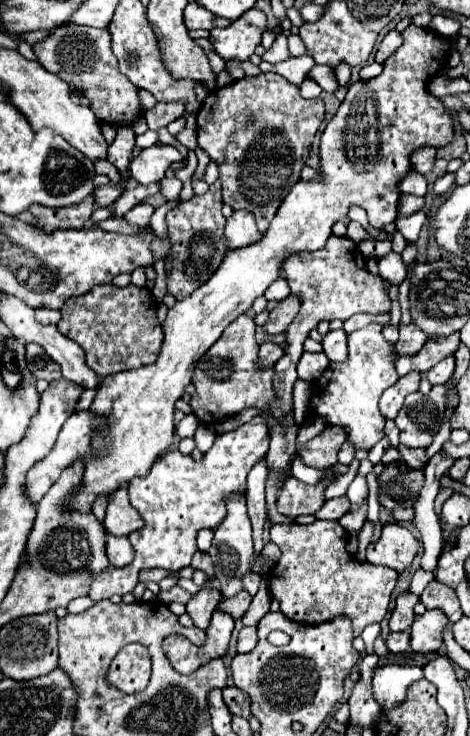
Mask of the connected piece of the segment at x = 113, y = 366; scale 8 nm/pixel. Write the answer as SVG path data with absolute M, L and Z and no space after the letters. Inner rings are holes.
M96 285L86 295L68 299L64 303L64 307L60 309L60 313L62 313L62 319L58 321L60 333L64 333L68 339L76 341L80 347L84 347L88 367L94 369L100 377L136 369L142 365L150 365L156 361L156 357L160 353L164 335L162 335L160 323L156 321L156 301L146 287L142 287L142 289L136 285L128 285L128 287L120 289L114 285Z

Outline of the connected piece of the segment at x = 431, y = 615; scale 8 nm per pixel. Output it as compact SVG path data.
M428 609L424 615L416 617L410 627L410 649L416 653L436 653L448 623L448 617L440 613L440 609Z

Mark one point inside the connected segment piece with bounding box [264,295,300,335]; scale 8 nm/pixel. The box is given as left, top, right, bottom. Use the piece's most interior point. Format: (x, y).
(280, 317)

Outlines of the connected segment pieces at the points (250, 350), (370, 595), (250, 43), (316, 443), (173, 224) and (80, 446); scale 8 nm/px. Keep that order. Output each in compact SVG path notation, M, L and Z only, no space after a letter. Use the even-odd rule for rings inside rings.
M244 313L244 317L232 321L232 325L228 325L228 329L222 333L220 341L216 341L216 345L212 345L204 353L204 357L200 357L196 371L192 375L196 391L190 401L192 413L198 417L200 423L236 415L246 407L264 409L268 403L274 401L272 389L274 367L258 369L258 343L254 339L254 333L256 333L254 317Z
M314 521L312 525L274 523L270 529L270 541L280 547L282 557L278 563L274 563L274 567L266 575L268 591L272 599L280 603L280 611L286 617L290 617L296 623L304 623L304 625L320 625L332 617L346 615L352 619L354 637L358 637L366 625L380 623L384 619L398 573L388 567L378 567L378 565L364 567L358 561L354 561L352 555L346 551L348 531L338 521Z
M260 9L246 11L226 29L212 29L210 43L224 61L248 61L256 45L260 45L262 31L266 29L266 15Z
M328 425L320 435L306 441L298 453L304 465L326 469L338 463L338 451L344 445L344 441L346 441L346 431L342 427Z
M216 181L210 185L210 189L200 195L192 197L188 201L182 201L176 209L170 209L166 215L168 225L168 237L172 241L172 251L166 259L166 281L168 281L168 293L176 297L176 301L182 301L190 297L200 285L204 285L220 267L226 245L224 245L224 225L226 219L222 215L222 195L220 195L220 183Z
M80 411L80 413L70 415L68 421L66 421L64 427L62 427L62 431L60 431L60 435L58 435L58 441L54 443L52 451L28 471L24 487L26 487L28 499L30 499L34 505L46 495L46 491L54 485L54 481L60 477L60 473L62 473L68 465L72 465L78 457L84 459L84 457L90 453L88 449L90 449L90 441L92 441L92 423L94 423L94 419L96 419L96 417L94 417L90 411Z

